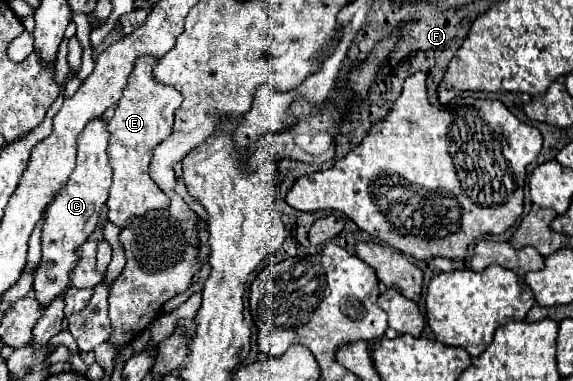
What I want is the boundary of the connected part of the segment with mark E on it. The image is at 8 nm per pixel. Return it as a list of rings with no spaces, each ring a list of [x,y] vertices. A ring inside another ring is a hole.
[[[141,56],[135,64],[135,70],[129,76],[129,82],[123,90],[123,98],[117,102],[113,116],[109,120],[111,142],[107,146],[109,164],[113,166],[113,184],[109,188],[109,214],[107,218],[123,228],[131,216],[143,216],[147,210],[167,208],[169,200],[159,190],[159,186],[149,176],[149,162],[153,148],[171,134],[173,114],[181,104],[181,96],[175,88],[159,84],[153,76],[153,66],[159,62],[155,56]]]

